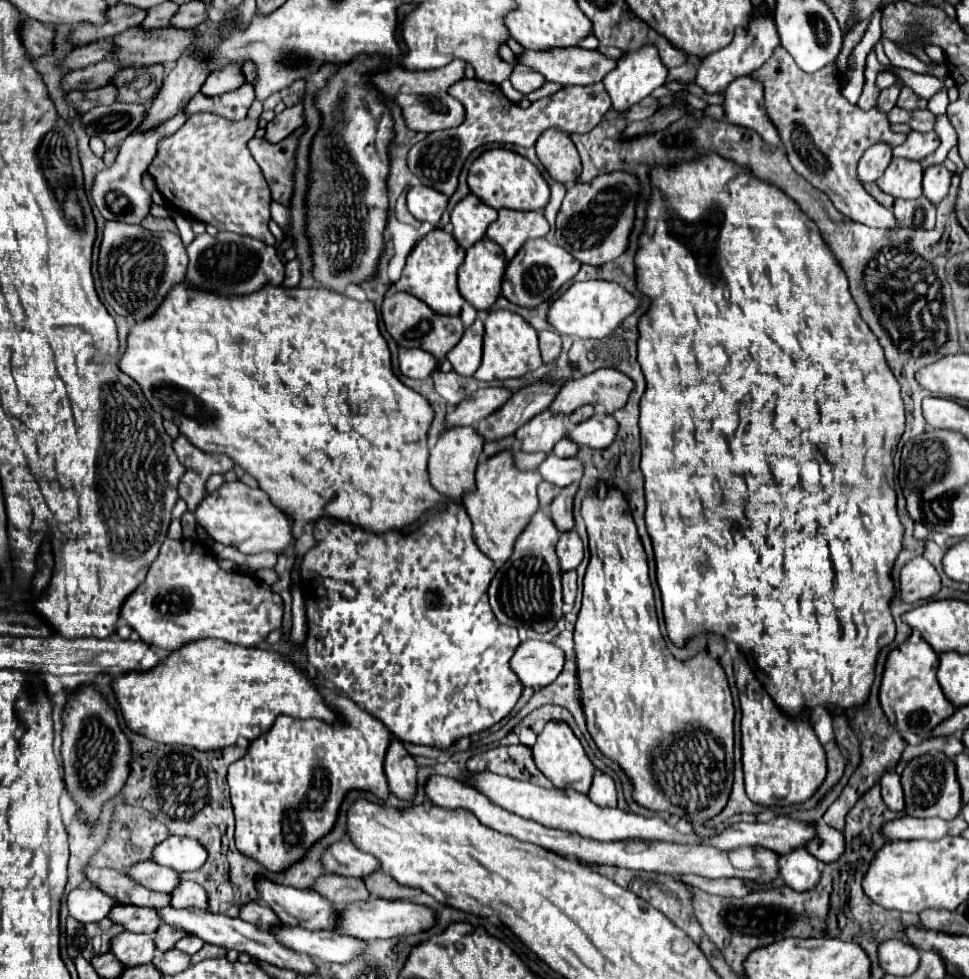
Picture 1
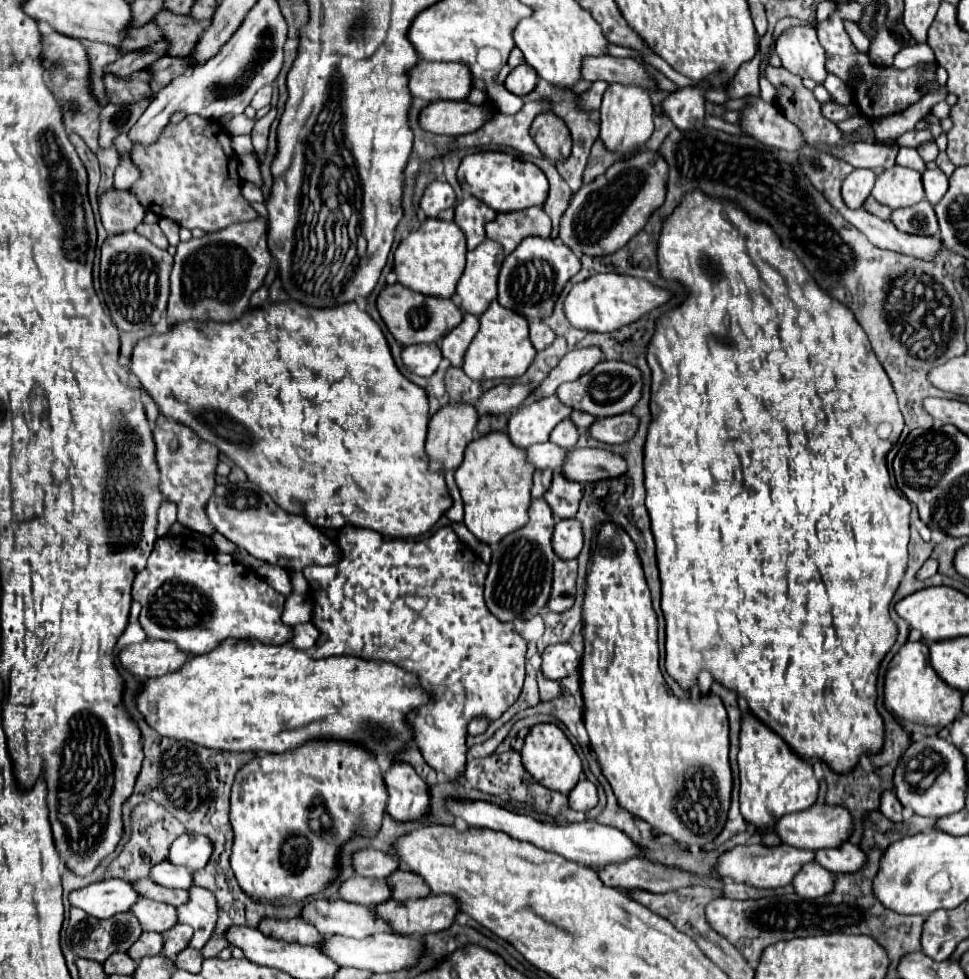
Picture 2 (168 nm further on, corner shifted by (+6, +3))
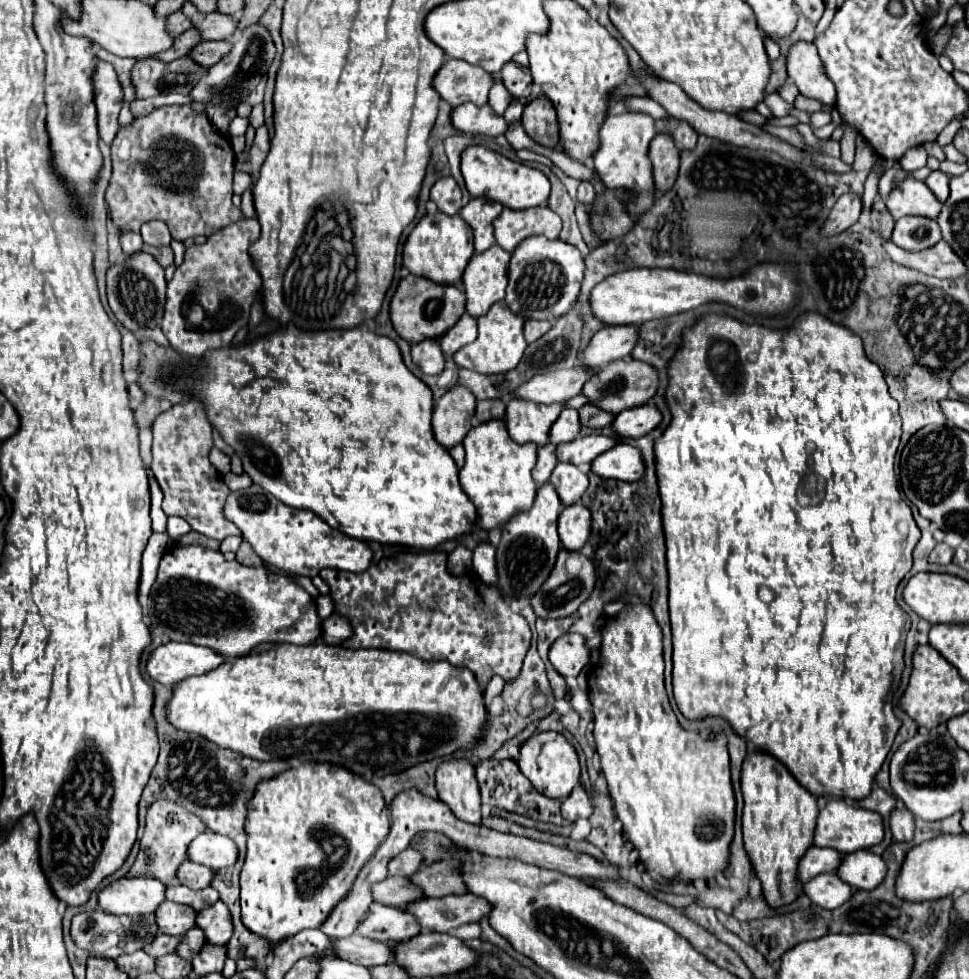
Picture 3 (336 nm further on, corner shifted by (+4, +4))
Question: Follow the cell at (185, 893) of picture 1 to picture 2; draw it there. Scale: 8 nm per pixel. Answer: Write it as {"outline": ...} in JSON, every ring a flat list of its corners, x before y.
{"outline":[[190,886,188,894,190,894,188,902,180,904,176,908,176,914,180,924,188,924,194,928,194,936,188,946,202,950,202,946,208,942,216,926,216,918,218,918,216,898,214,894,210,894,210,890,202,886]]}

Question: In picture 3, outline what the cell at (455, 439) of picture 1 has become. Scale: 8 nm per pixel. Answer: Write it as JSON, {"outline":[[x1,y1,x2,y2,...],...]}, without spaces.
{"outline":[[460,383,450,387,434,405,432,429,436,439,448,449,456,443,462,443,462,439,472,427,470,419,474,411,476,399,472,391]]}

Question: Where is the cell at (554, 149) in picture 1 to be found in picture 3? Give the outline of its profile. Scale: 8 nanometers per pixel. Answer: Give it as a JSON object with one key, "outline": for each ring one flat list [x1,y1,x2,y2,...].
{"outline":[[538,97,530,103,524,105,522,113,522,125,524,131,540,145,546,147,556,147,560,137,558,137,558,123,556,123,556,113,552,107,552,101,546,97]]}

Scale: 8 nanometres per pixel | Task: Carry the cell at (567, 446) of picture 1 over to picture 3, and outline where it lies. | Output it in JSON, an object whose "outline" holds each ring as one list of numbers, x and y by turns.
{"outline":[[562,409,562,413,558,415,558,419,554,421,554,425,550,427,550,435,548,439,552,443,566,443,566,441,574,441,580,433,580,419,578,419,578,411,574,409]]}

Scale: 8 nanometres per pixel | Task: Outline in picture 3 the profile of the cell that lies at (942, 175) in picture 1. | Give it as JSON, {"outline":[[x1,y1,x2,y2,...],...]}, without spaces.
{"outline":[[932,171,932,173,926,177,924,183,926,183,928,189,936,195,938,201,944,203,944,201,948,199,948,175,946,175,946,173,942,173,942,171]]}

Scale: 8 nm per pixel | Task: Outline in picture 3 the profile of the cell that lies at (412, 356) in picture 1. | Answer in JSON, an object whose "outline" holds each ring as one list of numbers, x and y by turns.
{"outline":[[424,339,412,345,412,361,426,375,438,375,444,369,444,355,438,339]]}

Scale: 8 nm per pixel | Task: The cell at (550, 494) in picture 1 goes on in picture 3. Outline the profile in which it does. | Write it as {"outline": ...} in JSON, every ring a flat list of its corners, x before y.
{"outline":[[546,443,546,445,538,447,538,463,536,463,534,471,532,471,532,477,534,477,534,481,536,481,538,485,542,485,542,483,548,481,548,477,550,477,554,465,558,463,556,453,554,453,554,451,556,451,554,447,556,447,554,443]]}

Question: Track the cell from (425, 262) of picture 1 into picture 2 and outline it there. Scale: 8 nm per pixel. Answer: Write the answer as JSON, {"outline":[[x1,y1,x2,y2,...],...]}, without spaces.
{"outline":[[428,218,416,232,410,232,394,252,394,272,398,284,436,298,452,298,456,282,464,272,466,238,454,222]]}

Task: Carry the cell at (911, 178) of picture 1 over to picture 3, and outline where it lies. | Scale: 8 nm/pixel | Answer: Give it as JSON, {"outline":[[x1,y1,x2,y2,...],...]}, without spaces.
{"outline":[[904,179,894,191,890,191,886,207,894,215,894,219,906,215,936,219,942,211,942,203,934,197,934,193,926,187,926,183,916,179]]}

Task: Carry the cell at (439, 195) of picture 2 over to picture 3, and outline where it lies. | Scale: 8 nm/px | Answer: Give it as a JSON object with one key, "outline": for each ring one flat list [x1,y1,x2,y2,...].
{"outline":[[442,177,434,183,430,191,430,199,438,205,438,209,446,215,456,215,462,207,462,191,454,177]]}

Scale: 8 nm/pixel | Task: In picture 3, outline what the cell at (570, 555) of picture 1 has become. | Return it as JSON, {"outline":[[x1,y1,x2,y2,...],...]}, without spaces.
{"outline":[[582,503,564,507,564,511,558,517,560,541,570,551,582,549,582,545,586,543,586,539,590,535,590,527,592,527,590,511]]}

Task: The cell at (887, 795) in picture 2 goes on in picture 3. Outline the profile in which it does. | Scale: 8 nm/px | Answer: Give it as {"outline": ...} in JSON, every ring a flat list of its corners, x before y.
{"outline":[[894,809,890,815,890,829,896,841,912,841,914,839,914,815,906,809]]}

